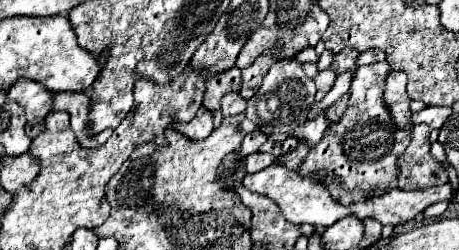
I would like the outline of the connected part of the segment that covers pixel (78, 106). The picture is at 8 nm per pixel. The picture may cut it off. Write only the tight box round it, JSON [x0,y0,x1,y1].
[53,91,113,147]

